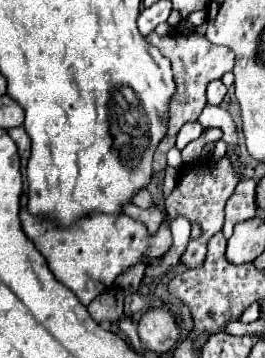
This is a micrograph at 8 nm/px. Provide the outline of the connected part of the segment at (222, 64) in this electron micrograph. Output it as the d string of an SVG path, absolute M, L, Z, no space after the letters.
M152 32L152 34L146 36L146 40L152 46L156 46L166 58L172 60L174 82L176 82L176 94L170 98L170 104L168 104L168 130L166 130L166 136L156 146L154 162L152 162L154 176L162 178L162 170L166 168L166 152L174 146L178 130L186 122L198 120L202 108L206 106L206 86L208 86L208 82L222 78L226 72L230 72L234 68L234 54L232 54L232 50L228 50L224 46L216 46L216 44L208 42L206 36L200 36L196 32L192 32L192 34L172 32L168 36L158 36L156 32Z

